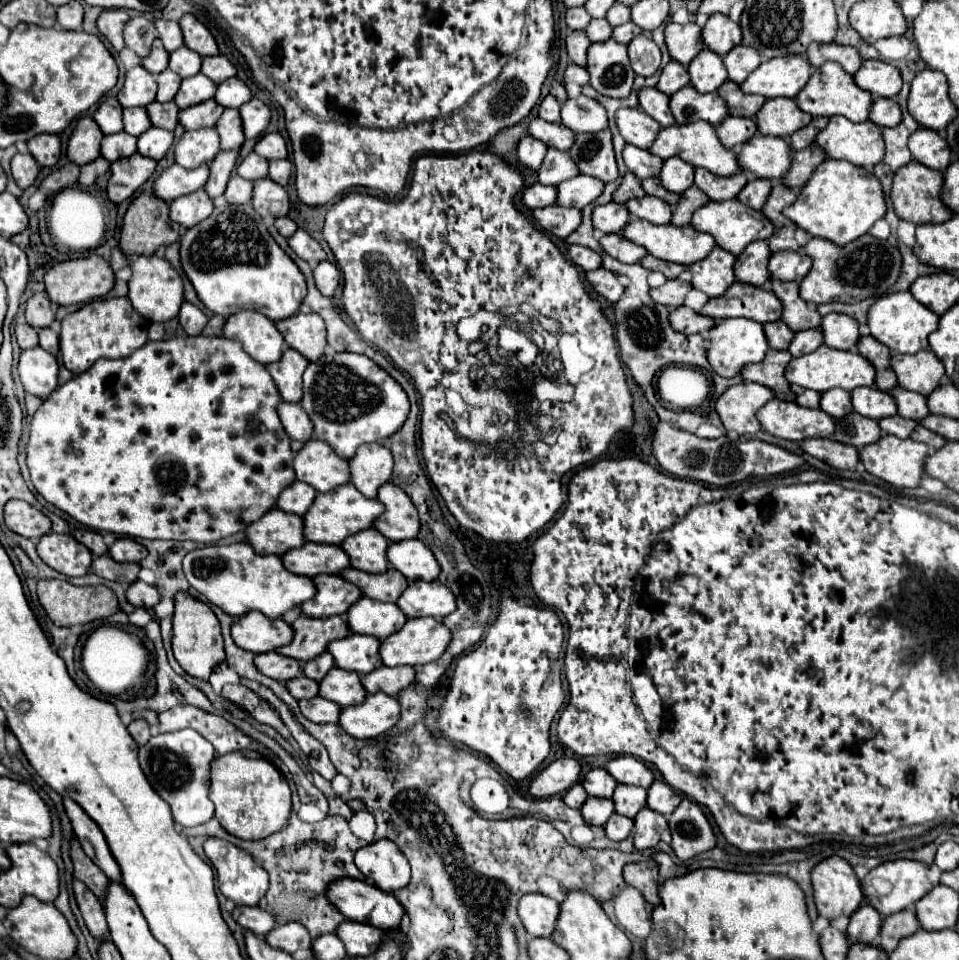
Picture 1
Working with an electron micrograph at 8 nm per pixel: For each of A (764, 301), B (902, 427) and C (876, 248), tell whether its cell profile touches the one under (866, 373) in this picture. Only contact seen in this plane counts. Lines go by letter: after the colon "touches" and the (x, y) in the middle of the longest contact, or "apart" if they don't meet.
A: apart
B: apart
C: apart

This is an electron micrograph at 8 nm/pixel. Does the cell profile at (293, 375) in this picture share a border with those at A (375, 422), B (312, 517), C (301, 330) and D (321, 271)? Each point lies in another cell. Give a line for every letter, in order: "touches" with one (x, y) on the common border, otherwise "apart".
A: touches (302, 382)
B: apart
C: touches (298, 352)
D: apart

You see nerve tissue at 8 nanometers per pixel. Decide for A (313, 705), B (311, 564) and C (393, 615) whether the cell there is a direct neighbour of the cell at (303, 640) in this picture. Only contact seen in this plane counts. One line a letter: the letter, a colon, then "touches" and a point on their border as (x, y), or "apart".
A: apart
B: apart
C: touches (347, 623)

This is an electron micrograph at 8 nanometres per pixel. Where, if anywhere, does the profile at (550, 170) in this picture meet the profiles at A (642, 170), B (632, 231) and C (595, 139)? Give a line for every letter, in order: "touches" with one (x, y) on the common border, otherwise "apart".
A: apart
B: apart
C: touches (574, 160)

